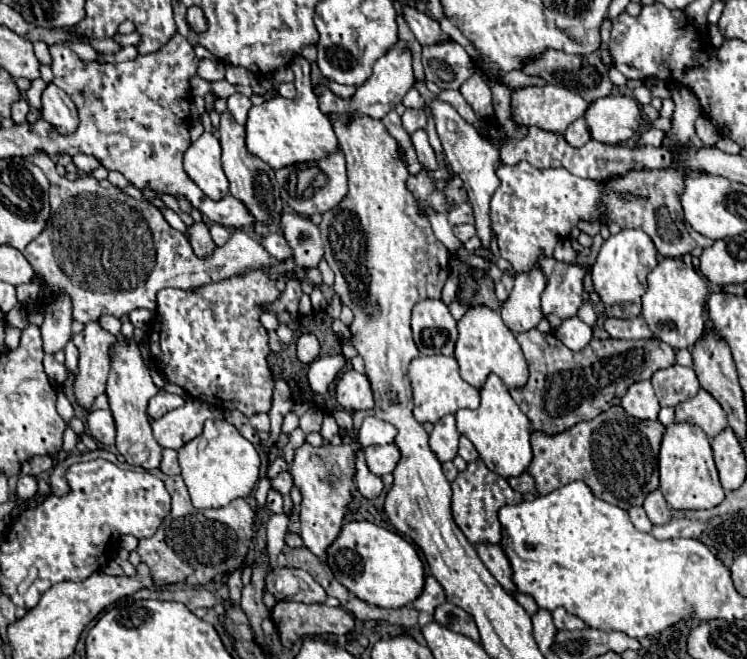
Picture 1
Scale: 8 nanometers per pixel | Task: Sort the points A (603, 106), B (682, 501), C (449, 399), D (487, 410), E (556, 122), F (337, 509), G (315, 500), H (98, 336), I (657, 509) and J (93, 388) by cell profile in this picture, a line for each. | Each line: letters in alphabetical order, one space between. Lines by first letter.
A
B
C
D
E
F G
H J
I

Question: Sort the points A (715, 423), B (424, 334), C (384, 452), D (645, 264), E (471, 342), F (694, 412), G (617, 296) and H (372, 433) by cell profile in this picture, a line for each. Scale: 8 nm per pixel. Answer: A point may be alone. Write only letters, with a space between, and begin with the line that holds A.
A F
B
C
D G
E
H

